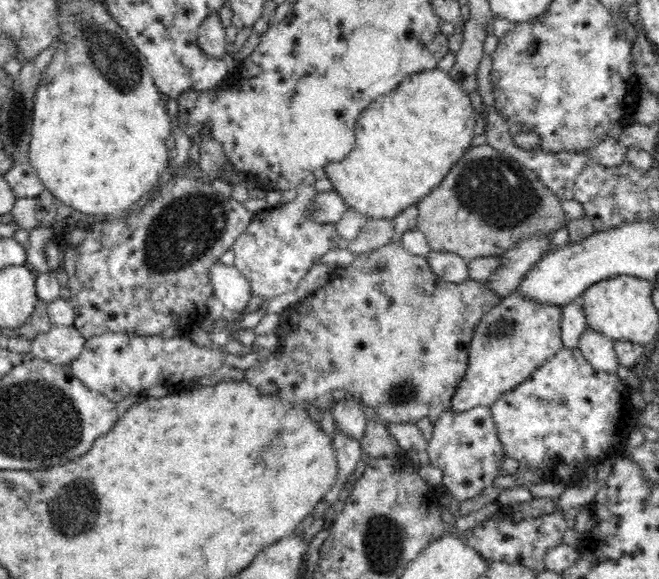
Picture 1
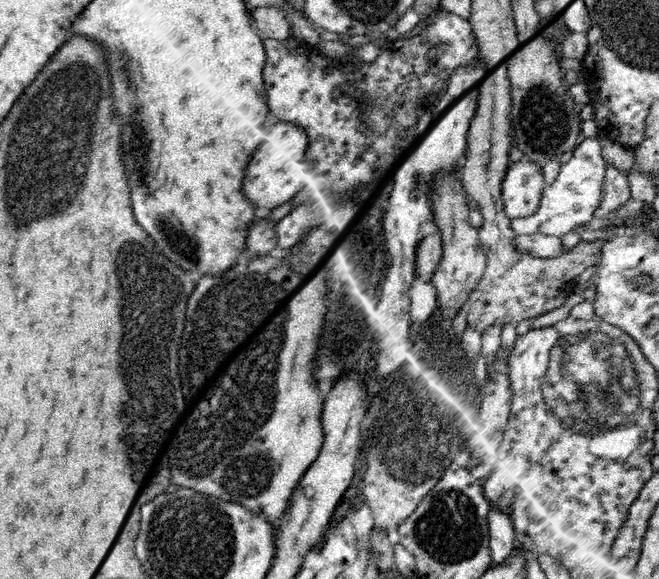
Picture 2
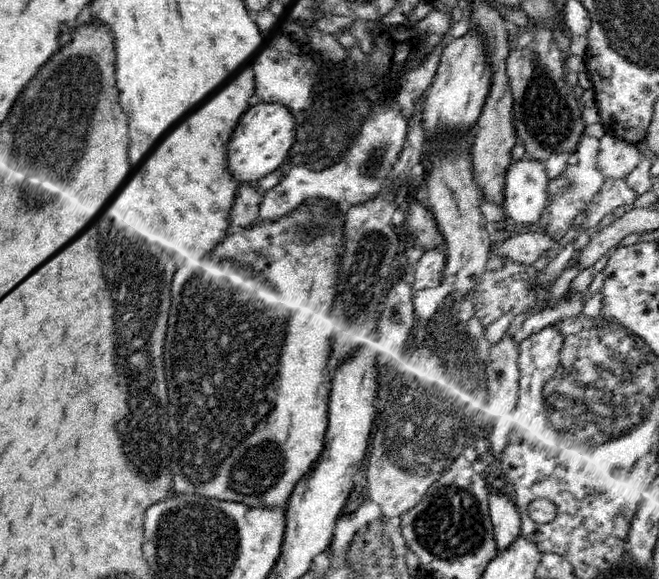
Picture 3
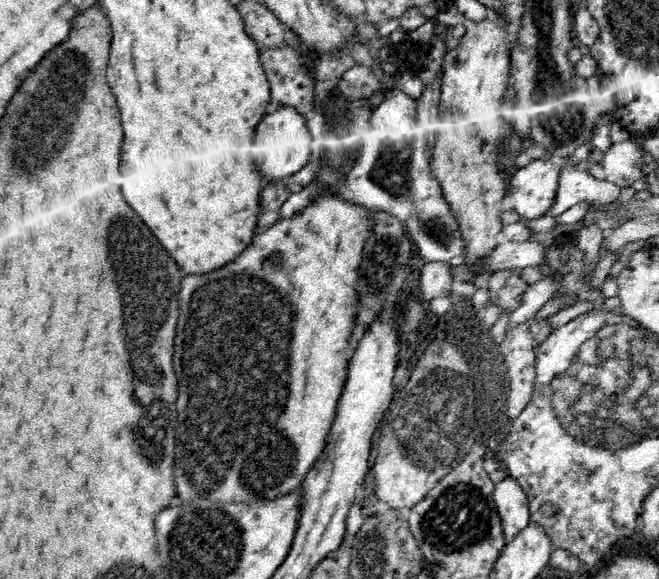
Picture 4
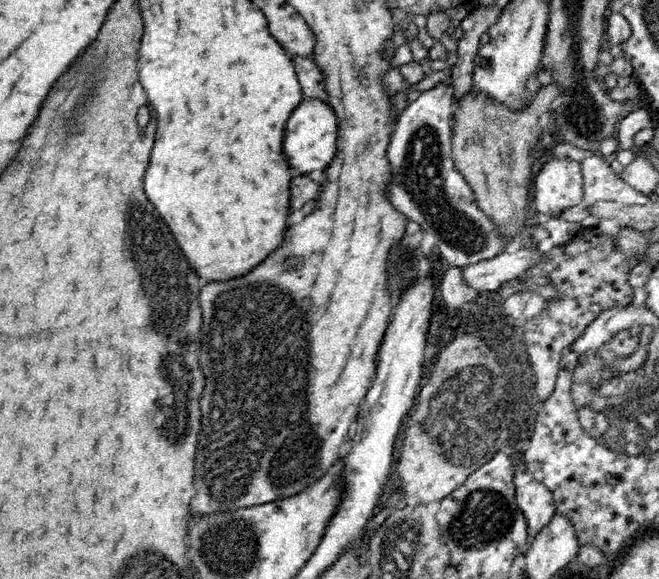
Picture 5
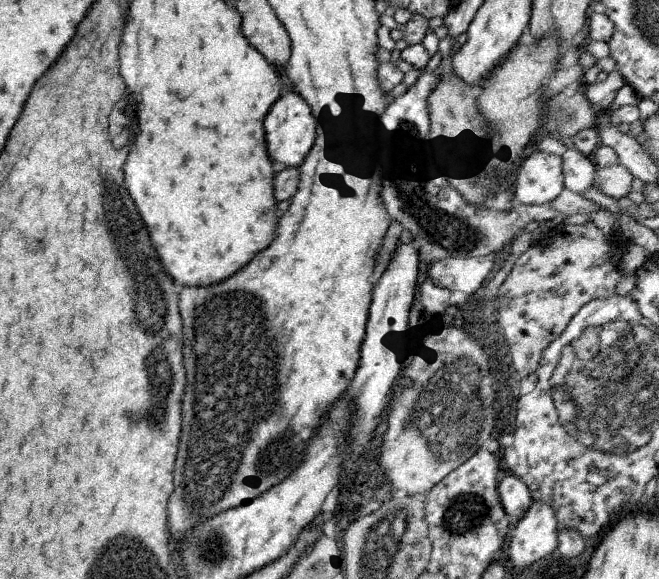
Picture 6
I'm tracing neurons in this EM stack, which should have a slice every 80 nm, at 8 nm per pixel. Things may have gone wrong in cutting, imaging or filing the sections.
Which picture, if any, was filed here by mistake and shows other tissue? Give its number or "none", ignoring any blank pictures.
1

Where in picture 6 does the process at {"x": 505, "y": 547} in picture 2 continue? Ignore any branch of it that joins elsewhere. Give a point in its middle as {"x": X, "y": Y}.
{"x": 512, "y": 494}

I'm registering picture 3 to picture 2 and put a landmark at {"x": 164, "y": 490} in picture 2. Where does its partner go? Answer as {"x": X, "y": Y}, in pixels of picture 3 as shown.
{"x": 169, "y": 491}

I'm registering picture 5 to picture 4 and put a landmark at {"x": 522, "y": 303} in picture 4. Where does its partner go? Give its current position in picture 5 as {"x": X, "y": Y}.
{"x": 542, "y": 306}

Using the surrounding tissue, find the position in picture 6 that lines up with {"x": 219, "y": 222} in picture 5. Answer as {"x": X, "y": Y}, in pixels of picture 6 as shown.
{"x": 195, "y": 221}

